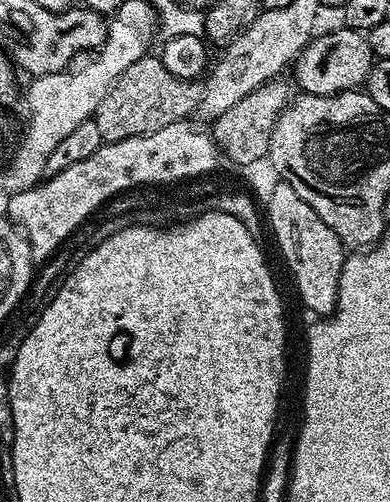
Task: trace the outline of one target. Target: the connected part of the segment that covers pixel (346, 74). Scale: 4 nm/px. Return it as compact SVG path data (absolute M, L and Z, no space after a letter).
M339 25L336 31L328 35L316 34L300 53L293 64L295 79L299 82L299 91L305 95L336 95L339 91L354 91L362 88L367 82L373 56L369 41L362 31Z

